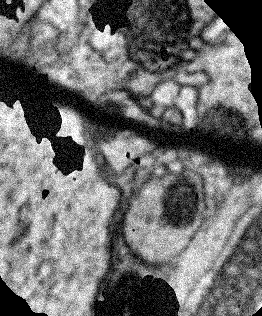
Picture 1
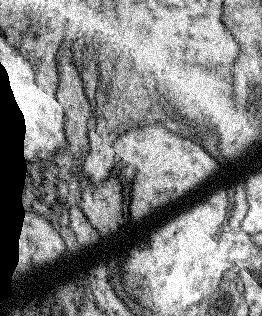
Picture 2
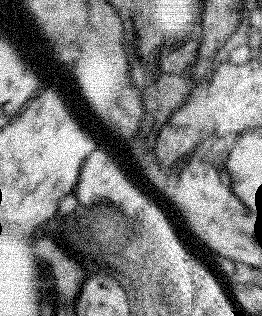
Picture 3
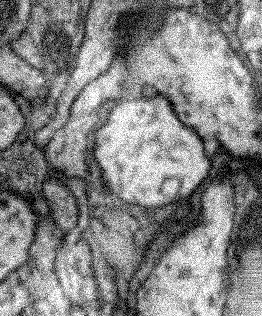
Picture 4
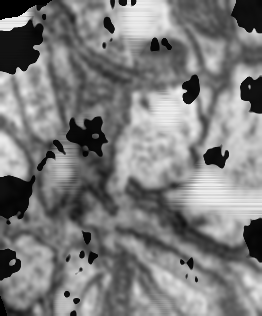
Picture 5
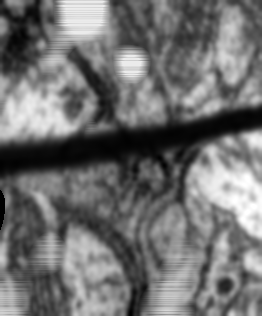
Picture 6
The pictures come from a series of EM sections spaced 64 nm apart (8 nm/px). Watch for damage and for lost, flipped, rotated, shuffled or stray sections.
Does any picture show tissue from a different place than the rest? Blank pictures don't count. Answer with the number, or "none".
1

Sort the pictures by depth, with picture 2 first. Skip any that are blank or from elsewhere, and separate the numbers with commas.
2, 4, 5, 6, 3

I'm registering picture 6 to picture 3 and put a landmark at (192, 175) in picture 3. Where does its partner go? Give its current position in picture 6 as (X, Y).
(198, 152)

